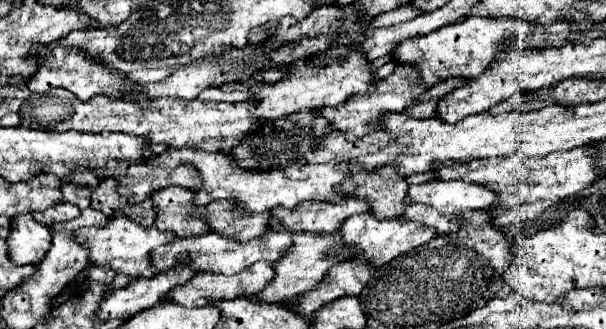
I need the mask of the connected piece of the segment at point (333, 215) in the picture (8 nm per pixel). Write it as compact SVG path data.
M346 198L342 202L302 202L296 210L272 210L266 232L288 230L296 234L332 234L346 218L360 212L368 212L368 202L356 202L356 198Z

